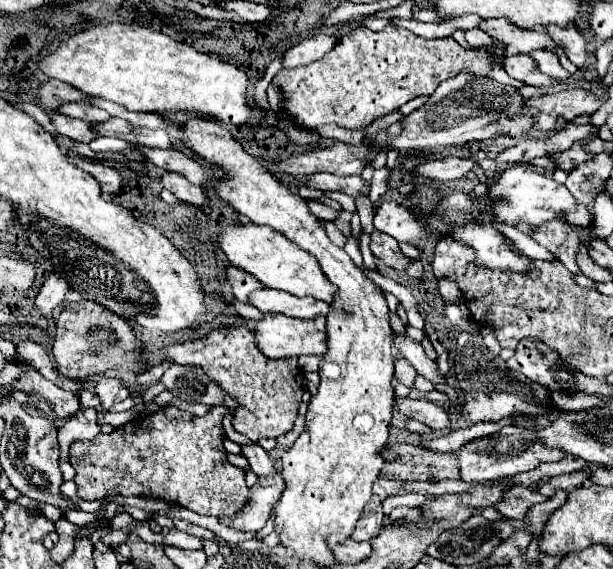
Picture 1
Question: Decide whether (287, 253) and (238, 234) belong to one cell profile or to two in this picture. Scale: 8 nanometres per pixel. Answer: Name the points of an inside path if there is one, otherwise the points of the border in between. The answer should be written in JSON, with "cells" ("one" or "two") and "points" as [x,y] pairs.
{"cells":"one","points":[[263,243]]}

